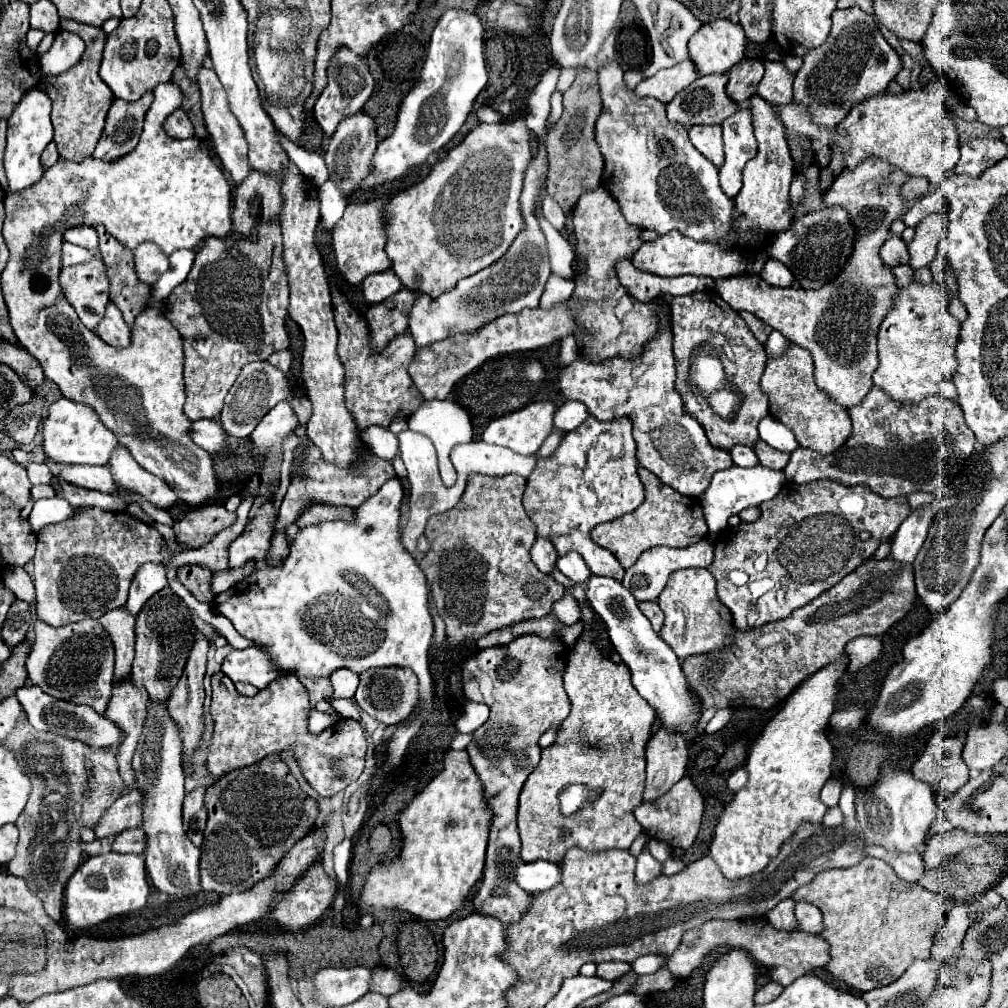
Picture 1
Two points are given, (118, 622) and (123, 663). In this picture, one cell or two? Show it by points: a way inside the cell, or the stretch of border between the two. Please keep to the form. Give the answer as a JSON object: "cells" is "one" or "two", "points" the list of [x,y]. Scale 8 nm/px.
{"cells":"one","points":[[122,661]]}

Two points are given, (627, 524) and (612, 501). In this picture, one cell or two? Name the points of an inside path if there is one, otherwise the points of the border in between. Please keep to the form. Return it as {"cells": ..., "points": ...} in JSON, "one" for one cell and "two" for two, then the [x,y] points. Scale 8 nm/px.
{"cells":"two","points":[[596,527],[596,525],[613,521],[626,513],[635,511],[644,502],[644,499]]}

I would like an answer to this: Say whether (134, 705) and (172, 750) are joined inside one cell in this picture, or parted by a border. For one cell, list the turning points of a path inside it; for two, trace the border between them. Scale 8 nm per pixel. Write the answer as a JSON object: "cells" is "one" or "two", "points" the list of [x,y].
{"cells":"two","points":[[137,788],[137,779],[136,774],[133,772],[132,759],[136,754],[137,744],[140,742],[150,701]]}

